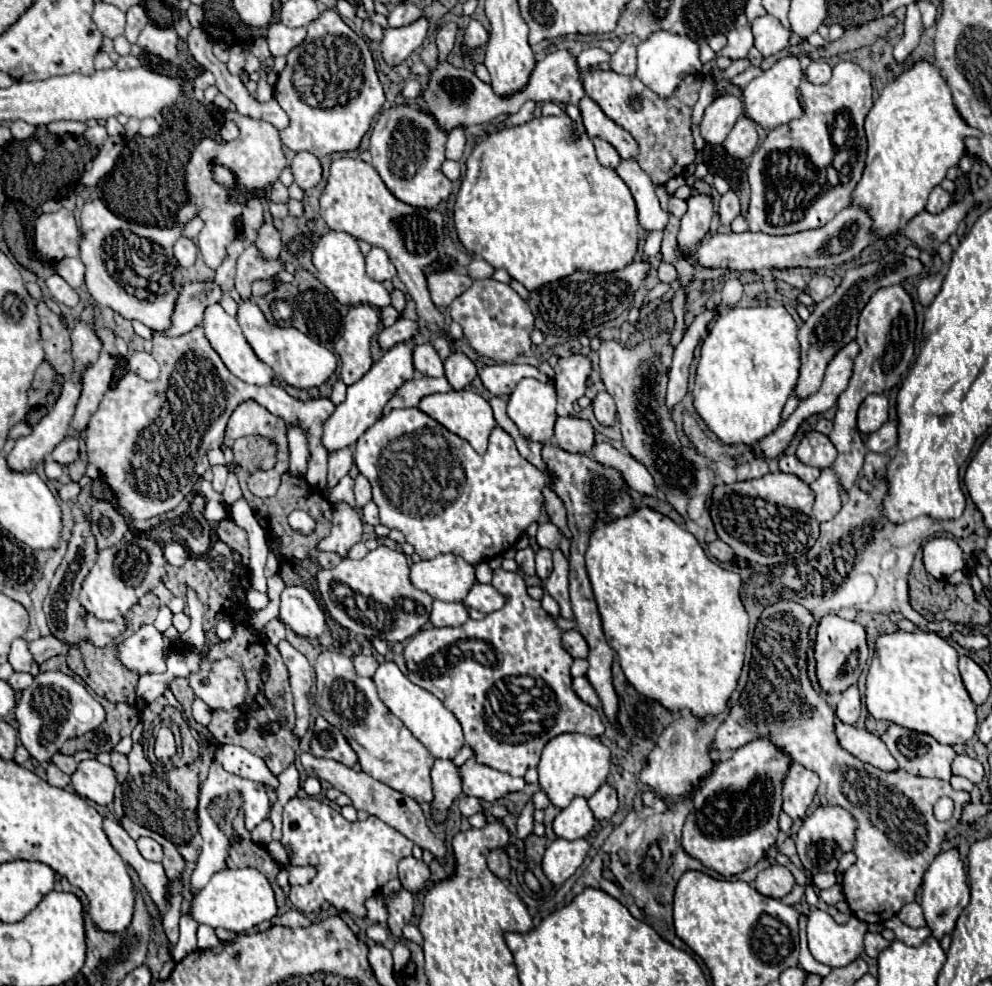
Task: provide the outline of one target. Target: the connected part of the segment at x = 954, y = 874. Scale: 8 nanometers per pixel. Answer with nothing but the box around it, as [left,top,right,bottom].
[921,847,969,939]

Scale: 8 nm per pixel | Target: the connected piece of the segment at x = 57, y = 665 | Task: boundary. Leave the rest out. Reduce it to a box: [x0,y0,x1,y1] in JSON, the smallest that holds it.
[39,655,83,683]

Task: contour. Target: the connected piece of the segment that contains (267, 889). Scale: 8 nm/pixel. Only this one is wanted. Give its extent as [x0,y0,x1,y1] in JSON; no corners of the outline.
[193,869,277,933]

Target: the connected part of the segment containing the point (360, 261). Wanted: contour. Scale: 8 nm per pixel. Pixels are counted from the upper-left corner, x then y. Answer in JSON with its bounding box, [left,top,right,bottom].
[313,231,391,309]

